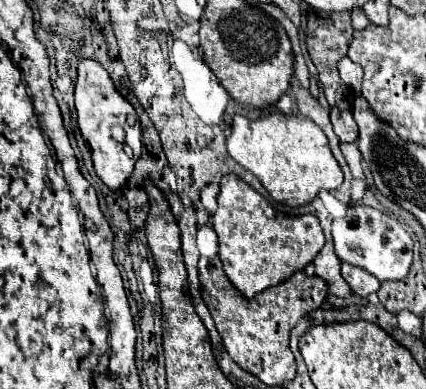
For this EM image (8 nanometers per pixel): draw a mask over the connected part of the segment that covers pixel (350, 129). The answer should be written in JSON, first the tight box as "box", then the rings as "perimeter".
{"box":[331,108,359,142],"perimeter":[[[331,108],[331,124],[341,142],[357,142],[359,132],[357,132],[357,124],[353,120],[351,110]]]}

